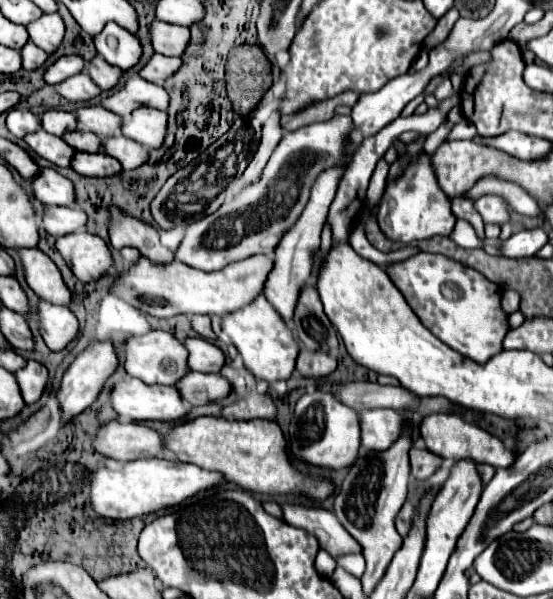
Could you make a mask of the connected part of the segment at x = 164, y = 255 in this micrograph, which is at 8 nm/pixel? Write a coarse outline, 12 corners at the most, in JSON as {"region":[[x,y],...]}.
{"region":[[117,213],[113,249],[135,247],[149,261],[173,261],[155,227]]}

